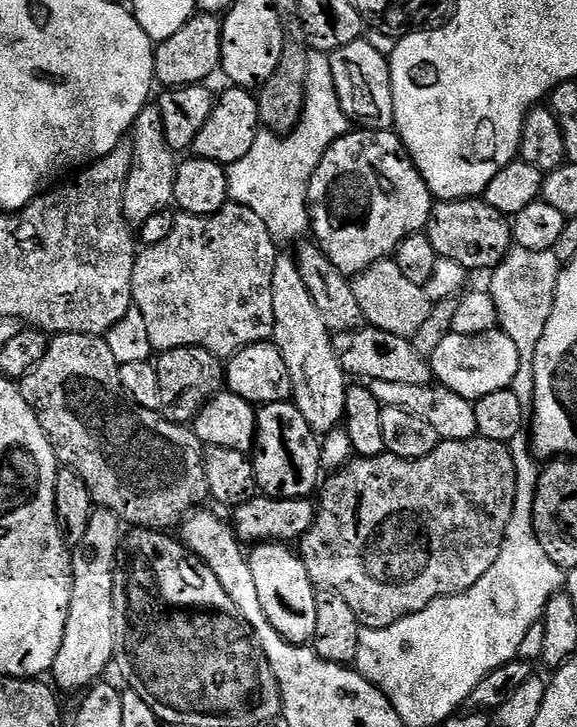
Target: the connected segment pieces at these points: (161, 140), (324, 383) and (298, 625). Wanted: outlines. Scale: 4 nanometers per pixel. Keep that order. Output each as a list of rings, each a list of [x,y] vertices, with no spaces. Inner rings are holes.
[[[155,103],[147,104],[132,123],[130,143],[134,158],[130,166],[130,178],[126,180],[123,210],[128,223],[139,226],[147,222],[153,214],[169,211],[174,204],[178,156],[166,142],[166,130],[162,130],[162,114]]]
[[[280,254],[277,258],[277,265],[274,266],[273,300],[274,343],[281,351],[282,358],[285,359],[286,367],[290,372],[291,399],[294,401],[296,409],[302,414],[302,418],[306,418],[306,422],[317,434],[337,431],[344,419],[346,394],[349,389],[349,385],[344,384],[346,369],[336,351],[333,333],[329,332],[326,322],[322,322],[322,314],[318,314],[318,306],[314,306],[314,298],[310,298],[310,290],[306,288],[306,282],[302,282],[302,274],[296,265],[295,255]]]
[[[284,542],[255,545],[248,556],[248,565],[250,574],[254,574],[258,602],[262,602],[262,610],[270,626],[278,630],[283,640],[307,645],[314,638],[314,626],[318,626],[318,589],[306,574],[306,566],[300,561],[299,555],[288,548],[291,547]]]

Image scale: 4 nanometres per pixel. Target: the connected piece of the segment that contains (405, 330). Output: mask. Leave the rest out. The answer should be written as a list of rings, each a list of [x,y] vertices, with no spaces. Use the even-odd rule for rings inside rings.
[[[392,258],[380,260],[361,272],[352,280],[352,289],[354,298],[358,298],[361,317],[371,327],[386,334],[398,334],[409,338],[416,336],[418,330],[422,330],[422,322],[430,318],[430,310],[434,307],[423,287],[410,282],[410,278],[405,278]]]

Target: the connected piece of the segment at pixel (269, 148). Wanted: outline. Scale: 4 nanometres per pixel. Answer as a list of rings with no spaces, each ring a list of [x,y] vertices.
[[[312,50],[302,118],[287,134],[260,131],[254,138],[254,146],[250,146],[250,154],[227,165],[229,197],[254,210],[277,242],[307,233],[310,228],[308,187],[314,170],[318,170],[318,162],[322,162],[326,150],[349,130],[350,121],[338,102],[334,86],[332,61],[325,53]]]

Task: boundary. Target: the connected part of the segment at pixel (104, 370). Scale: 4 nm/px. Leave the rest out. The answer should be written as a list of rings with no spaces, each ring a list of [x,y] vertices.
[[[62,332],[49,339],[46,358],[19,381],[18,387],[26,402],[35,407],[57,461],[86,482],[96,508],[110,510],[132,528],[172,530],[189,514],[207,505],[204,503],[209,503],[205,445],[191,427],[175,424],[160,412],[133,404],[120,381],[120,366],[104,336]]]

